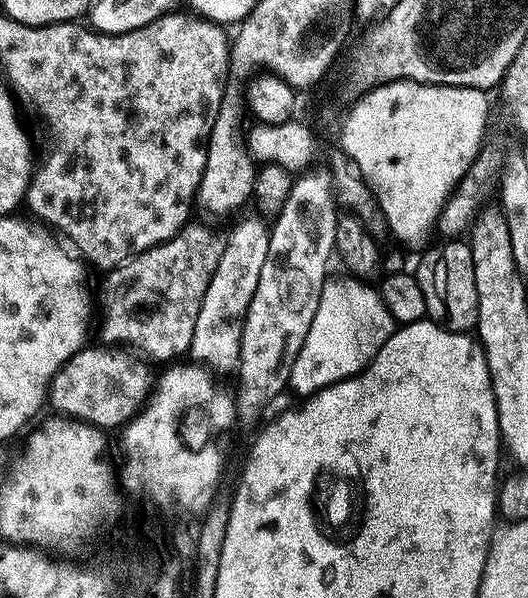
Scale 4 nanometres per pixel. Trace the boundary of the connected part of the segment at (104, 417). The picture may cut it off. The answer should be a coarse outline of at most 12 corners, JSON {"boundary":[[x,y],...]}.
{"boundary":[[78,350],[49,406],[118,431],[153,389],[127,354]]}

